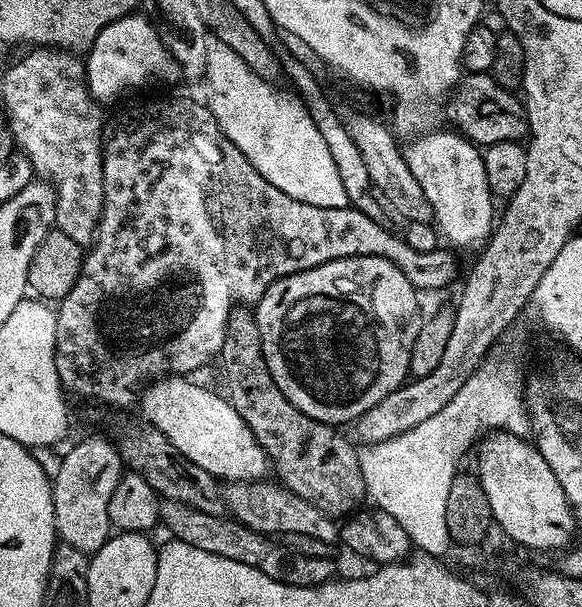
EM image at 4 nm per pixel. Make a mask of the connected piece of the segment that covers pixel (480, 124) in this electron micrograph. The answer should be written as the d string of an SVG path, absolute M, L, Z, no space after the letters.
M490 74L465 75L451 93L446 112L447 108L453 122L457 124L453 125L477 146L487 146L503 140L519 141L528 130L528 115L524 113L521 97L498 86Z

